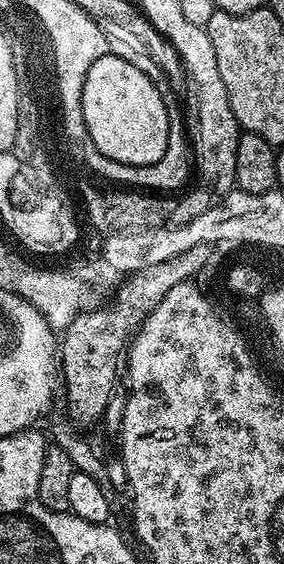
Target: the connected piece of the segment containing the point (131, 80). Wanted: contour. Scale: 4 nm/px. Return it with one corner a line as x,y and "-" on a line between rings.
107,54
99,57
91,69
87,69
87,77
83,81
82,113
91,141
99,151
111,158
116,165
122,167
150,167
167,153
167,137
169,136
169,108
163,105
163,97
159,97
159,89
151,85
151,81
135,65
123,61
123,57

